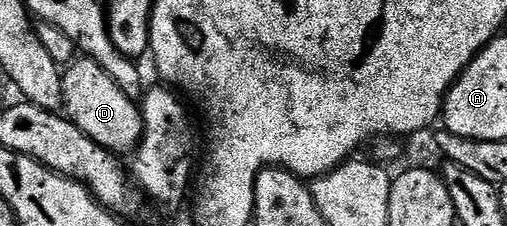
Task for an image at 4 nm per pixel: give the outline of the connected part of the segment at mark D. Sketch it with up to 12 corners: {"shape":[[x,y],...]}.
{"shape":[[96,61],[62,72],[66,118],[99,147],[143,137],[136,100]]}

